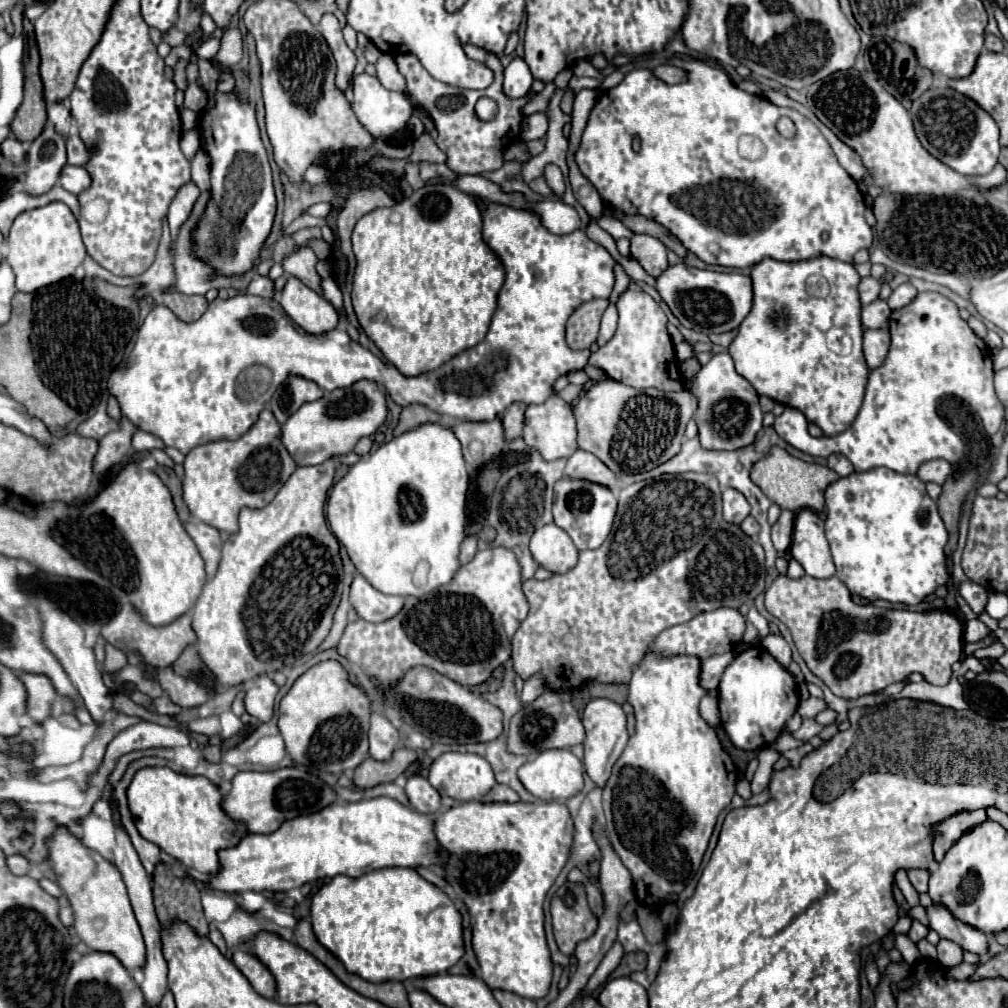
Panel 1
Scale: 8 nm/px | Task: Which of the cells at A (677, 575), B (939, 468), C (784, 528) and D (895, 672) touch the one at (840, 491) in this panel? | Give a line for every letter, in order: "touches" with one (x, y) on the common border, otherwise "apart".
A: apart
B: touches (920, 479)
C: apart
D: touches (844, 584)

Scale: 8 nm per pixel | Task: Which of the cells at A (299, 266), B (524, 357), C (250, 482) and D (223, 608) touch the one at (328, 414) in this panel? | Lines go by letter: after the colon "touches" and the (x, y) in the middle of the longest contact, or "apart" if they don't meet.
A: apart
B: touches (359, 380)
C: touches (285, 448)
D: touches (319, 464)

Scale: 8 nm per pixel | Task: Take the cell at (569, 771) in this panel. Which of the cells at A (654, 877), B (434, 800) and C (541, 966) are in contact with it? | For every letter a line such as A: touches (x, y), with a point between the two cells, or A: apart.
A: apart
B: apart
C: touches (551, 801)

